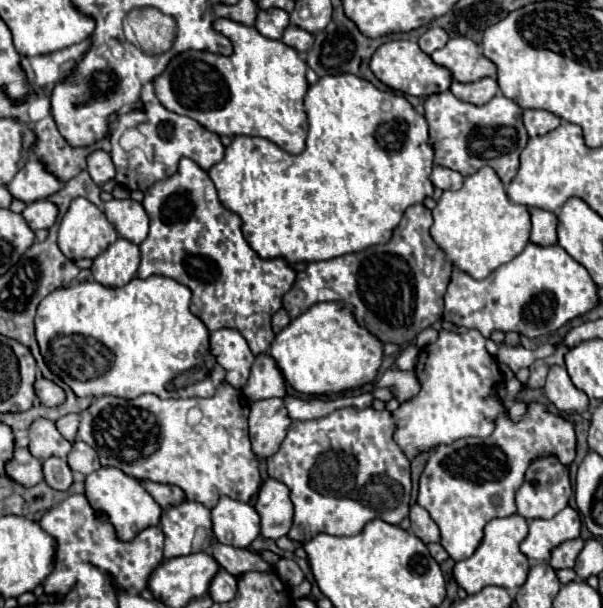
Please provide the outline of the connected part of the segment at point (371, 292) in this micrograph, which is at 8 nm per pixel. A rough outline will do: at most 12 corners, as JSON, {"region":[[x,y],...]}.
{"region":[[405,210],[391,240],[309,262],[283,296],[297,318],[351,304],[383,344],[443,318],[453,264]]}

